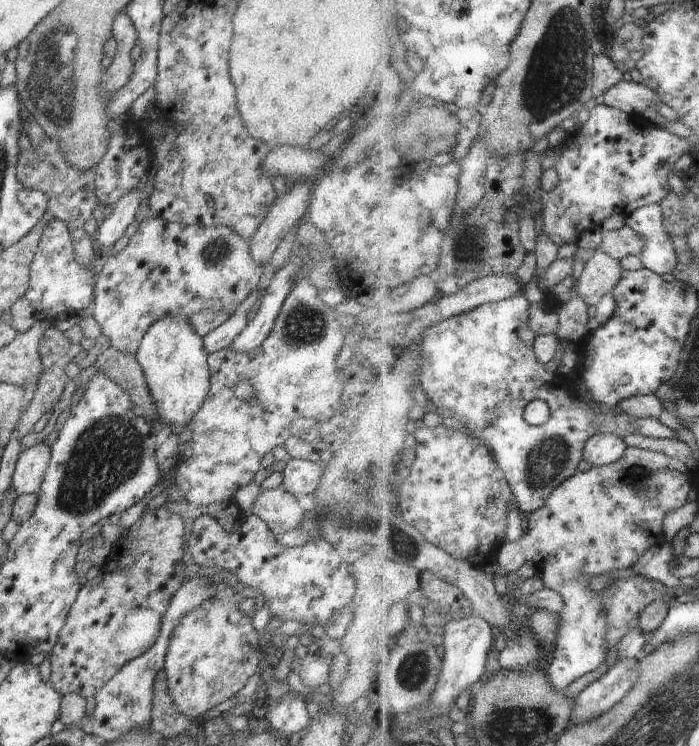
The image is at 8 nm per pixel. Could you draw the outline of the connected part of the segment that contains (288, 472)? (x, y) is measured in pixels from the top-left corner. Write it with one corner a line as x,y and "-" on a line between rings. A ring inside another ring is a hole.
290,459
284,466
280,466
283,483
280,485
296,496
312,494
320,484
322,464
313,463
306,459

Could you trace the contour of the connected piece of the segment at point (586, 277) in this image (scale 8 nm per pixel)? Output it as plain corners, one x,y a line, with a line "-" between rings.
600,250
586,264
582,276
576,280
575,291
588,306
600,304
600,300
613,292
624,278
622,261

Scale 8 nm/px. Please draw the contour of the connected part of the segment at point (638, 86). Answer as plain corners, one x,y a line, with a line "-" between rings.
623,80
604,94
604,102
624,112
640,115
644,110
656,109
662,104
662,98
648,88
646,83

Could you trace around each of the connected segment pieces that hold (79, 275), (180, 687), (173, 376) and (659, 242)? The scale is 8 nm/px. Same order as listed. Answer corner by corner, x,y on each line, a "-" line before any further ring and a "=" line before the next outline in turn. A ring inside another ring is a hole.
51,220
44,229
29,277
28,290
23,296
31,302
37,320
50,320
54,324
58,314
82,312
92,304
96,275
76,262
68,227
62,221
=
223,594
204,601
180,619
169,638
163,664
179,713
198,720
242,690
256,674
256,634
251,614
240,610
235,598
=
164,317
149,326
134,354
143,370
160,421
174,430
183,429
186,424
191,424
193,416
200,410
209,391
208,353
204,350
201,338
194,332
187,317
=
661,203
645,206
627,217
627,224
644,236
646,248
642,254
644,266
658,274
674,273
680,260
676,246
664,226

